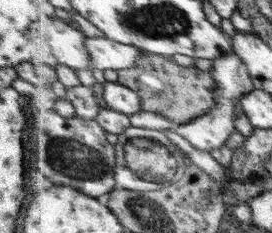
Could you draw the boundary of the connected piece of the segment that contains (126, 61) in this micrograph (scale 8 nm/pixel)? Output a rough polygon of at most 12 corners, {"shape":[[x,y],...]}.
{"shape":[[105,37],[86,39],[92,69],[115,70],[138,64],[137,46]]}

